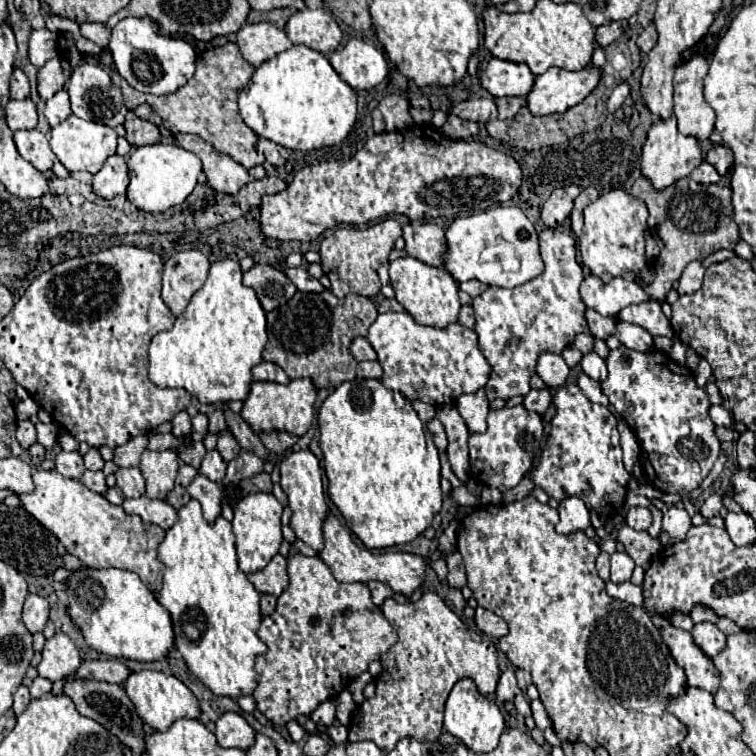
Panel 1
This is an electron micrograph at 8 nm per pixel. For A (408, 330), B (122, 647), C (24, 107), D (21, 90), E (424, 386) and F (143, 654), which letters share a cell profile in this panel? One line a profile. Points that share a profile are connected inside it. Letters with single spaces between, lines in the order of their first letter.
A E
B F
C
D

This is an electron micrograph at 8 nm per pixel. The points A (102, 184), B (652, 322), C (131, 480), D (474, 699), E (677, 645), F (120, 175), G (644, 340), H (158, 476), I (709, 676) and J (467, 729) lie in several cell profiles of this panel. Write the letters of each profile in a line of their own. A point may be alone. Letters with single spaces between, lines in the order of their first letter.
A F
B
C
D J
E I
G
H

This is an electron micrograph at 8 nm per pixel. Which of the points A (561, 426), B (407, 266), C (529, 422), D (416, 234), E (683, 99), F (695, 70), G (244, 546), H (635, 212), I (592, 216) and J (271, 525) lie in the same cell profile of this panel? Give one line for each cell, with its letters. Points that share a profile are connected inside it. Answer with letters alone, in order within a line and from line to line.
A
B
C
D
E F
G J
H I

